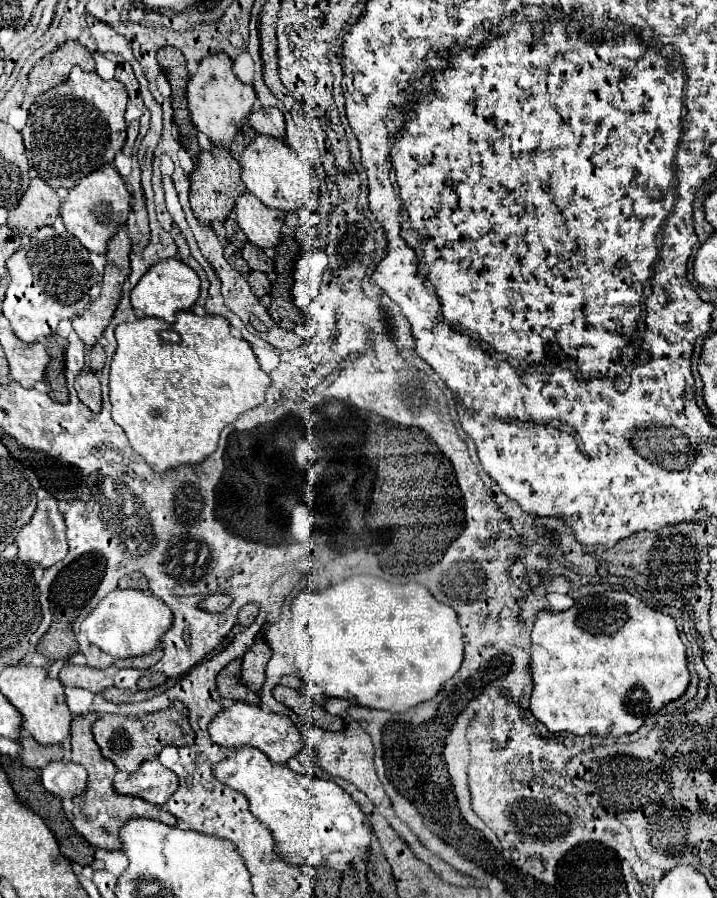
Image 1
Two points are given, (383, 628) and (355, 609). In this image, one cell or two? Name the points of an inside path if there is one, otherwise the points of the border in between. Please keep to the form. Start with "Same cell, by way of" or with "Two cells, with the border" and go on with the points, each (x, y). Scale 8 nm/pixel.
Same cell, by way of (366, 623)

